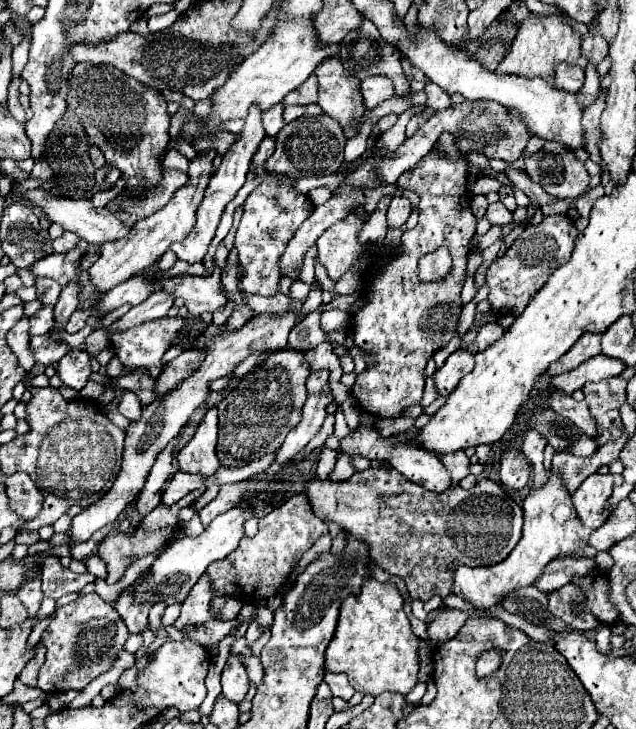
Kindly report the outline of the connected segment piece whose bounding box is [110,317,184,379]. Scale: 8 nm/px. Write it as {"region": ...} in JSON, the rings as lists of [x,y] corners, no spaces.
{"region":[[[162,317],[128,331],[116,331],[110,341],[116,347],[116,355],[124,367],[148,369],[148,373],[156,379],[156,375],[162,371],[164,353],[170,349],[182,329],[182,317]]]}

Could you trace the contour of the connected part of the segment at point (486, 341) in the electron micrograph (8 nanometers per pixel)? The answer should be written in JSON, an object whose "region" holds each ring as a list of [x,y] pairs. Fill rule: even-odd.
{"region":[[[486,323],[484,327],[478,329],[478,335],[476,335],[476,345],[478,347],[488,347],[492,345],[496,339],[500,339],[500,335],[504,333],[504,327],[500,327],[498,323]]]}

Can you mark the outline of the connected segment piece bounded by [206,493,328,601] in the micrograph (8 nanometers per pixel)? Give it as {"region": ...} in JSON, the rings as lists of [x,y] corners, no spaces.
{"region":[[[304,493],[290,497],[284,505],[276,507],[268,515],[264,515],[258,523],[258,533],[254,537],[244,535],[240,539],[240,545],[224,559],[214,561],[206,575],[210,577],[210,589],[214,597],[236,597],[236,599],[248,599],[242,587],[254,587],[256,589],[256,601],[266,601],[274,597],[288,575],[294,571],[302,555],[318,541],[318,537],[328,533],[326,521],[318,519],[312,513],[312,507]]]}

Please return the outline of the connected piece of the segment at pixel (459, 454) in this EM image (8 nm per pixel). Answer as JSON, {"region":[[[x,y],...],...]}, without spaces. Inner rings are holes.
{"region":[[[460,449],[460,451],[452,451],[452,453],[446,453],[446,455],[436,455],[442,465],[448,469],[448,473],[452,475],[452,481],[458,483],[462,481],[466,475],[468,475],[468,459],[466,459],[466,453]]]}

